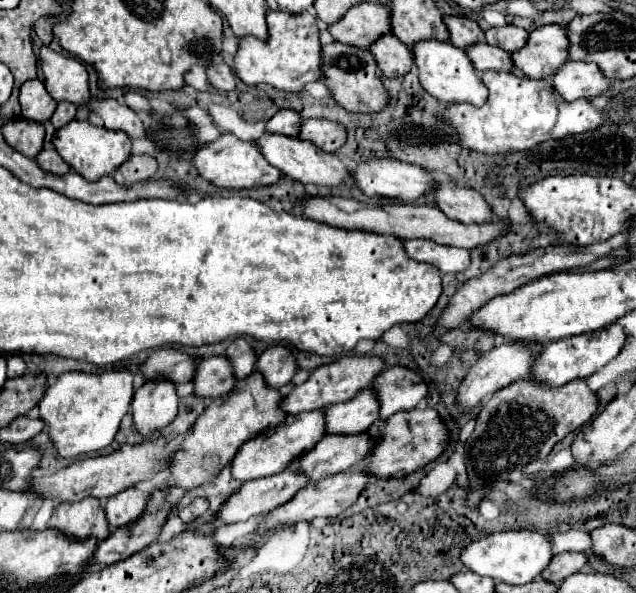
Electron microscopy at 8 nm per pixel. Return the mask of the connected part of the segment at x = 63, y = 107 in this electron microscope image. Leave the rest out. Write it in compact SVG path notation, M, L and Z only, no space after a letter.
M59 102L55 114L51 116L51 124L59 130L65 124L69 124L71 120L75 120L75 112L77 112L77 106L73 106L71 102Z

